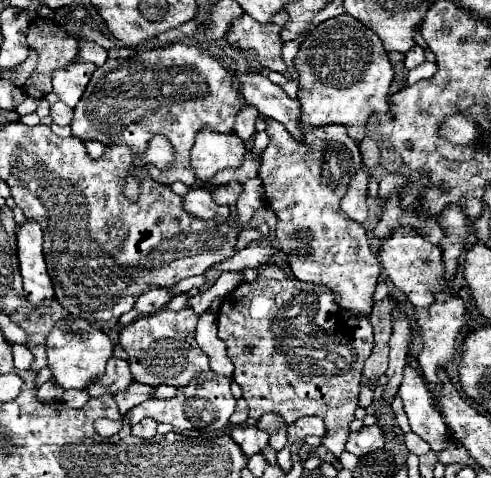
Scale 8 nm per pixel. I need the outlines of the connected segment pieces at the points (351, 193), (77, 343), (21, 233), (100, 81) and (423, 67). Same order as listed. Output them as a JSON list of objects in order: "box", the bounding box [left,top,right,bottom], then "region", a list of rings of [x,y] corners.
[{"box":[342,169,368,223],"region":[[[366,169],[356,171],[356,175],[352,177],[346,195],[342,197],[342,211],[356,223],[364,223],[368,207],[366,207],[366,189],[368,189],[368,173]]]},{"box":[46,319,112,389],"region":[[[60,319],[50,335],[46,337],[46,351],[48,351],[48,365],[54,369],[54,379],[64,389],[86,389],[92,379],[98,379],[106,371],[106,363],[112,357],[112,341],[110,337],[92,327],[84,319]]]},{"box":[16,221,54,305],"region":[[[26,221],[22,227],[16,227],[18,235],[18,261],[24,281],[24,297],[32,305],[42,305],[54,299],[54,285],[46,269],[42,253],[42,227],[38,223]]]},{"box":[72,45,244,185],"region":[[[168,45],[162,49],[140,51],[130,59],[108,59],[92,75],[82,99],[74,107],[72,135],[82,141],[110,139],[110,143],[126,143],[132,149],[134,163],[142,163],[146,143],[162,133],[176,149],[176,161],[166,171],[156,171],[150,163],[144,169],[164,185],[182,181],[194,185],[194,171],[190,167],[192,143],[204,127],[234,133],[234,117],[244,105],[244,97],[234,89],[232,73],[198,47]]]},{"box":[406,61,438,85],"region":[[[424,61],[424,63],[420,63],[418,67],[410,69],[406,83],[412,85],[412,83],[416,83],[416,81],[420,81],[420,79],[428,79],[428,77],[432,77],[432,75],[436,73],[436,69],[438,69],[436,63],[428,63],[428,61]]]}]

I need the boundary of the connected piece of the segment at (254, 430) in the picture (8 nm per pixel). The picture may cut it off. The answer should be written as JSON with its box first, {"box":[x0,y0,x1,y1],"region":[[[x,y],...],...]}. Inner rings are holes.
{"box":[230,427,268,457],"region":[[[236,427],[232,429],[230,437],[238,443],[238,447],[244,451],[246,457],[258,453],[268,445],[268,433],[264,433],[258,427]]]}

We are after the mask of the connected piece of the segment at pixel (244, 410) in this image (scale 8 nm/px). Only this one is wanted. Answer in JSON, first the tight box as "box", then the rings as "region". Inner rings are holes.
{"box":[230,399,248,425],"region":[[[238,399],[236,401],[236,411],[232,413],[230,423],[232,425],[242,425],[246,419],[248,419],[248,403],[244,399]]]}

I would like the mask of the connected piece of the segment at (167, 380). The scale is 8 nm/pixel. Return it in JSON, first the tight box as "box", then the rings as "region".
{"box":[120,307,210,387],"region":[[[186,307],[178,313],[160,309],[152,315],[138,317],[134,323],[126,325],[120,333],[120,345],[130,355],[134,379],[152,387],[158,385],[186,387],[192,381],[192,377],[208,371],[210,357],[196,343],[194,337],[196,323],[198,323],[198,315],[190,307]]]}

